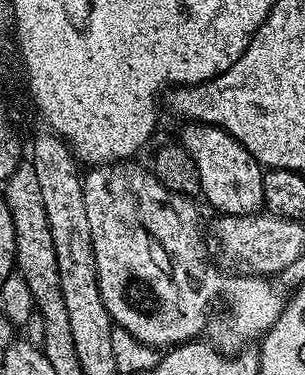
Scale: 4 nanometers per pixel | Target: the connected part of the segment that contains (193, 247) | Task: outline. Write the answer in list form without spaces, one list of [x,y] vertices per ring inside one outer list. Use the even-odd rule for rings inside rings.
[[[110,163],[100,164],[98,167],[92,168],[91,174],[82,178],[83,183],[83,199],[85,201],[85,219],[89,219],[89,235],[93,243],[93,255],[95,256],[95,274],[97,275],[97,287],[101,291],[101,303],[105,305],[105,311],[111,316],[112,322],[118,328],[129,331],[129,335],[133,335],[133,339],[137,339],[146,345],[154,345],[156,347],[174,347],[182,345],[185,341],[193,341],[204,336],[209,338],[210,344],[216,349],[232,354],[234,351],[240,350],[244,343],[250,337],[255,339],[262,338],[267,330],[273,327],[273,323],[283,314],[285,297],[279,294],[280,286],[274,280],[267,277],[249,277],[246,275],[232,275],[230,272],[222,271],[219,273],[220,266],[218,264],[211,265],[211,261],[207,258],[207,245],[203,242],[203,221],[199,218],[199,209],[194,205],[190,196],[182,193],[174,193],[169,191],[155,177],[154,172],[142,169],[139,165],[129,165],[133,163]],[[159,245],[167,253],[159,253]],[[219,297],[227,305],[227,310],[219,312],[215,310],[215,304],[218,303]]]

